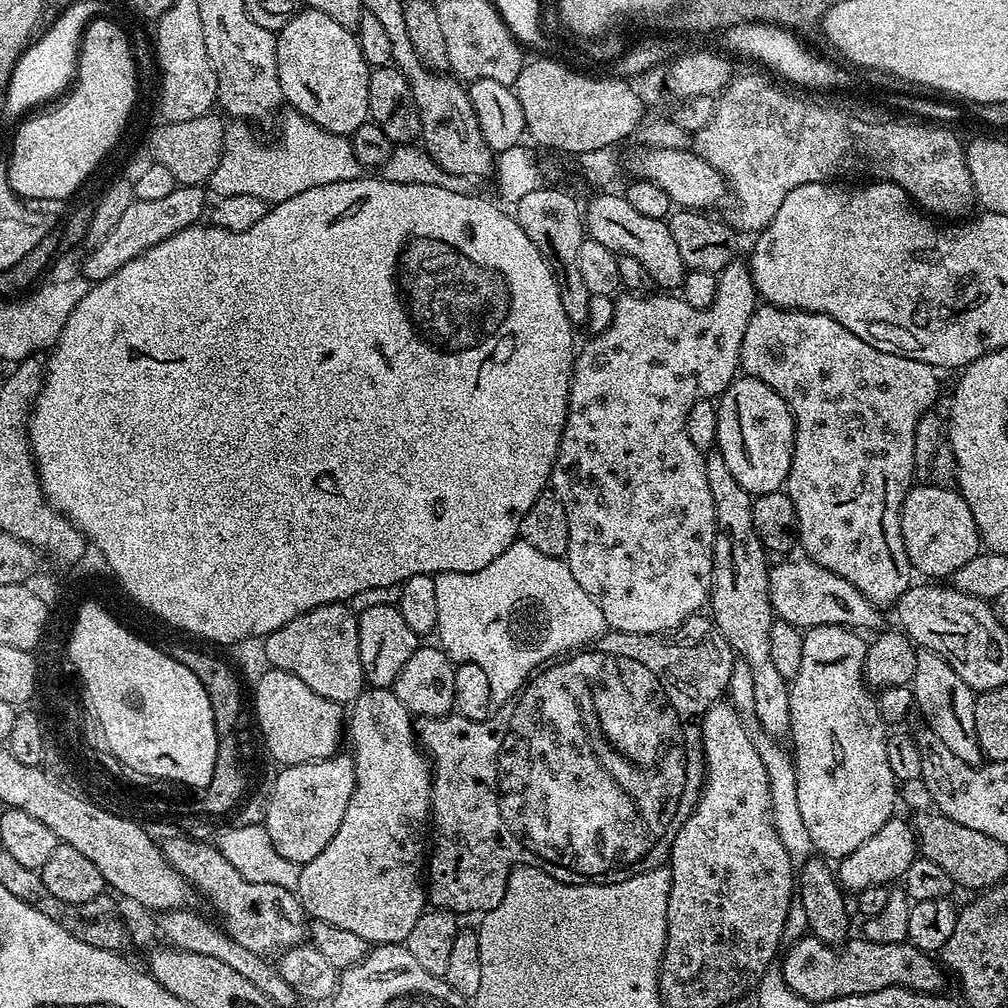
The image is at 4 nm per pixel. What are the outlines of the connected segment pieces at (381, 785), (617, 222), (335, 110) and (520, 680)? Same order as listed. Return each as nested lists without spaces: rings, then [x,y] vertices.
[[[365,687],[360,697],[352,701],[350,711],[346,716],[346,736],[347,739],[352,739],[352,744],[356,747],[356,752],[351,753],[352,761],[356,767],[354,794],[350,798],[350,806],[346,806],[346,814],[342,814],[342,823],[338,825],[338,834],[334,834],[334,838],[330,838],[330,842],[326,842],[326,850],[322,850],[322,854],[318,854],[318,858],[302,865],[300,881],[294,891],[300,898],[300,905],[303,906],[305,913],[312,920],[330,922],[332,928],[350,930],[350,934],[358,934],[358,938],[362,938],[370,946],[404,944],[410,930],[414,930],[414,922],[418,922],[418,918],[426,911],[426,884],[422,879],[422,873],[426,868],[426,837],[430,832],[430,813],[432,811],[430,761],[417,741],[412,713],[406,710],[406,706],[402,706],[402,702],[398,702],[398,698],[391,688]]]
[[[604,190],[601,196],[593,198],[583,209],[584,227],[593,240],[602,242],[611,252],[623,254],[642,262],[642,270],[650,274],[653,285],[660,290],[676,290],[684,283],[685,267],[682,254],[678,254],[678,245],[670,234],[667,223],[658,218],[646,218],[626,202],[622,194],[616,196]]]
[[[305,7],[297,11],[296,15],[290,18],[290,22],[286,22],[286,26],[282,26],[282,30],[276,37],[276,57],[280,95],[291,111],[300,112],[322,130],[339,136],[351,137],[352,132],[358,130],[358,126],[369,123],[368,74],[370,69],[366,58],[362,58],[362,50],[358,46],[353,29],[338,26],[338,22],[330,18],[330,14],[322,14],[318,10]]]
[[[522,539],[502,550],[502,554],[498,554],[490,566],[482,566],[482,570],[435,573],[434,594],[438,602],[435,635],[440,636],[439,647],[454,662],[477,663],[490,680],[490,694],[496,702],[513,699],[541,666],[561,654],[591,645],[606,631],[602,610],[594,598],[578,586],[574,574],[570,574],[567,559],[542,554],[542,550],[534,550],[534,546]]]

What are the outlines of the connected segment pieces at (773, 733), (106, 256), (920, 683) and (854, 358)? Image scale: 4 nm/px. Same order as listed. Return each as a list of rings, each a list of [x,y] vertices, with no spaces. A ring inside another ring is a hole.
[[[718,450],[705,455],[704,465],[706,486],[710,486],[710,498],[714,498],[716,519],[710,616],[733,653],[750,666],[750,678],[754,678],[750,696],[759,727],[773,738],[784,738],[792,730],[788,697],[790,684],[782,678],[782,674],[778,674],[770,658],[770,626],[774,619],[768,585],[770,556],[758,538],[758,530],[754,530],[754,497],[746,491],[742,482],[738,482],[738,478],[734,478],[734,474],[730,474],[730,466],[726,466],[726,458],[722,458]]]
[[[177,186],[173,192],[165,194],[163,198],[149,198],[147,202],[133,199],[132,204],[126,206],[122,218],[118,218],[114,230],[110,230],[106,238],[98,241],[93,247],[96,249],[85,258],[82,269],[84,279],[89,282],[99,282],[110,278],[110,274],[122,270],[126,262],[138,258],[143,252],[150,250],[150,246],[158,246],[166,242],[166,238],[192,227],[201,219],[200,215],[203,212],[205,215],[204,192],[205,189],[200,186]]]
[[[917,651],[910,687],[915,707],[918,712],[920,708],[925,722],[928,723],[925,724],[927,731],[935,734],[938,742],[942,742],[942,746],[946,746],[946,750],[950,750],[954,758],[962,758],[964,764],[979,765],[982,753],[978,734],[974,730],[977,693],[973,692],[970,686],[966,686],[966,682],[962,682],[958,674],[954,674],[954,666],[950,666],[950,662],[946,662],[946,658],[938,654]]]
[[[764,304],[757,307],[756,313],[750,318],[750,326],[746,326],[746,334],[742,334],[742,346],[740,347],[740,368],[743,369],[747,375],[752,376],[755,380],[766,382],[766,386],[770,386],[783,400],[788,404],[788,408],[792,412],[792,417],[796,423],[796,437],[794,438],[794,454],[792,455],[792,465],[790,466],[790,474],[786,481],[786,491],[788,496],[794,502],[796,507],[796,527],[798,529],[798,544],[802,549],[804,547],[803,555],[809,560],[813,560],[818,566],[822,566],[826,570],[830,570],[834,574],[838,574],[838,578],[846,578],[846,582],[850,582],[850,586],[854,586],[859,592],[866,597],[871,604],[877,606],[895,605],[896,600],[906,591],[907,588],[912,587],[914,583],[914,569],[910,558],[906,554],[906,546],[902,538],[902,522],[900,521],[900,506],[904,501],[904,496],[907,494],[909,488],[914,484],[914,473],[916,472],[916,459],[914,458],[914,430],[918,426],[920,417],[925,412],[933,407],[932,404],[936,400],[936,376],[938,376],[937,369],[933,368],[931,364],[926,362],[918,362],[914,358],[906,358],[898,354],[890,354],[878,350],[874,346],[870,346],[866,342],[862,342],[862,338],[858,338],[858,334],[854,334],[850,330],[846,330],[846,326],[842,326],[842,322],[838,322],[834,318],[830,318],[821,312],[805,312],[802,308],[776,308],[773,304]]]

